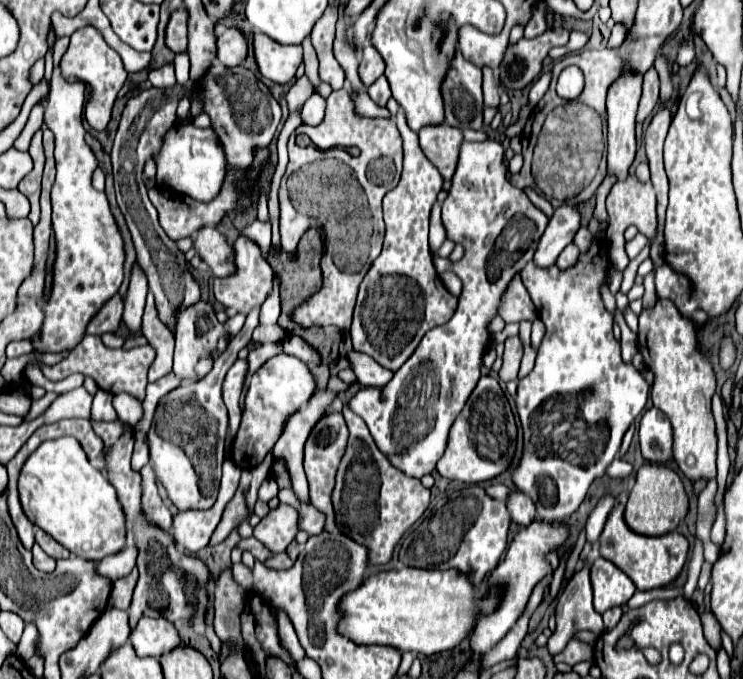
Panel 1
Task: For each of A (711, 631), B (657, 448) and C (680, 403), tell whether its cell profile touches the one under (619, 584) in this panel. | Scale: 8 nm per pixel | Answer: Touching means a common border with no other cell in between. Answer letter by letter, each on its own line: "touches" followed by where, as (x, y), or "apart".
A: apart
B: apart
C: apart

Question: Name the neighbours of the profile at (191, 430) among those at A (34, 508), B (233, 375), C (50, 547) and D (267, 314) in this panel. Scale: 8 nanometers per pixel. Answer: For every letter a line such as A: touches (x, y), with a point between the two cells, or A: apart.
A: apart
B: touches (222, 397)
C: apart
D: touches (258, 315)

